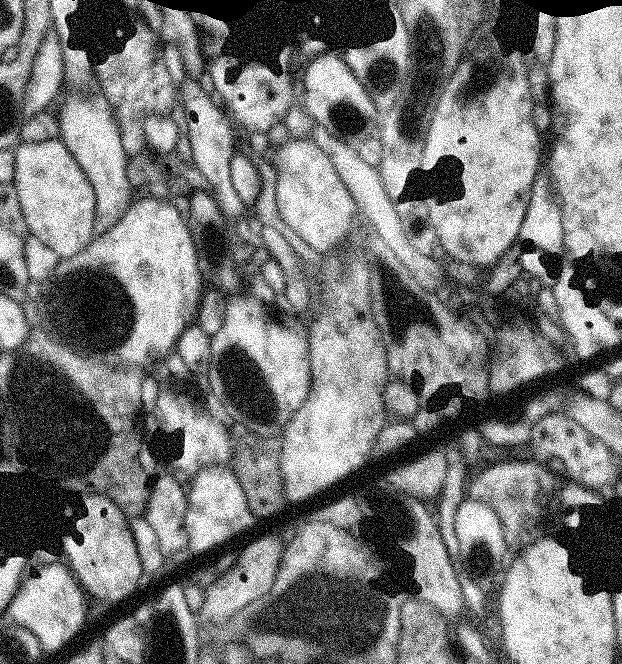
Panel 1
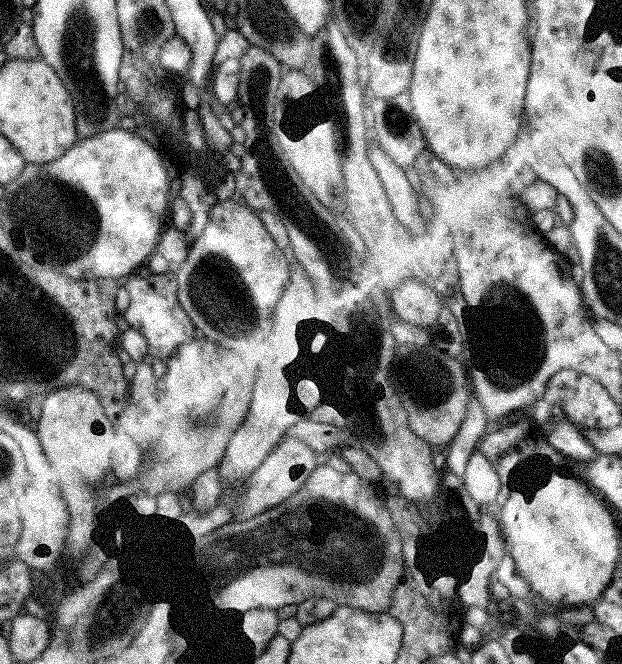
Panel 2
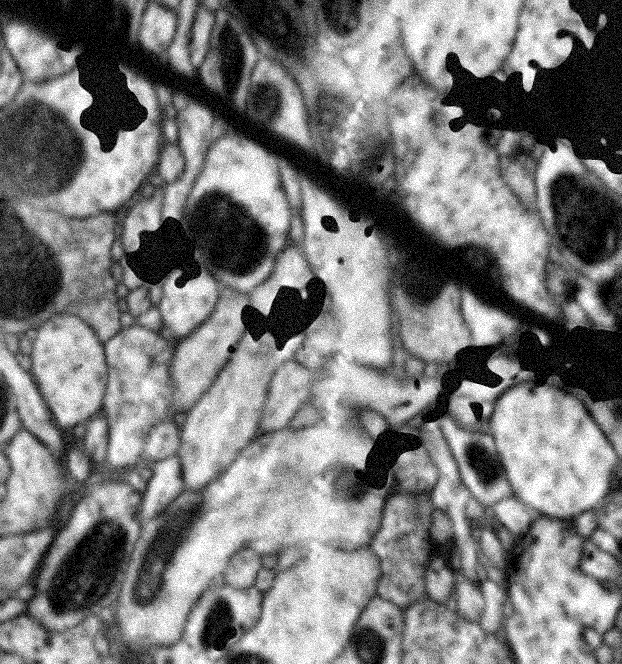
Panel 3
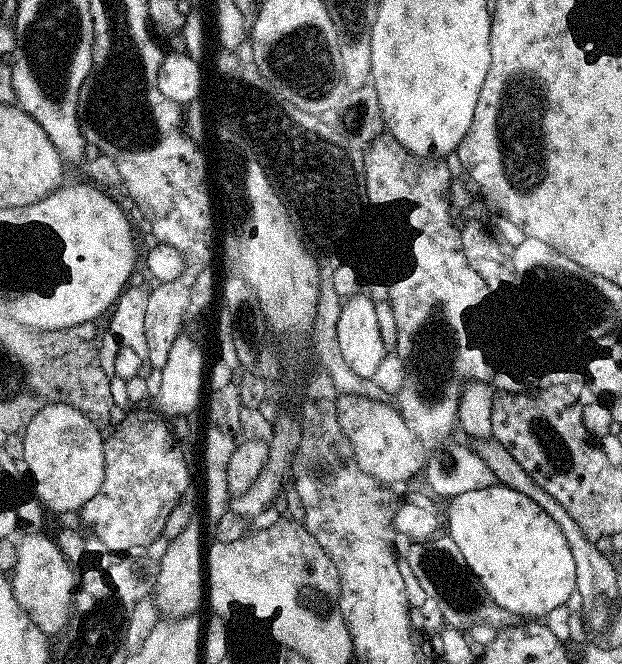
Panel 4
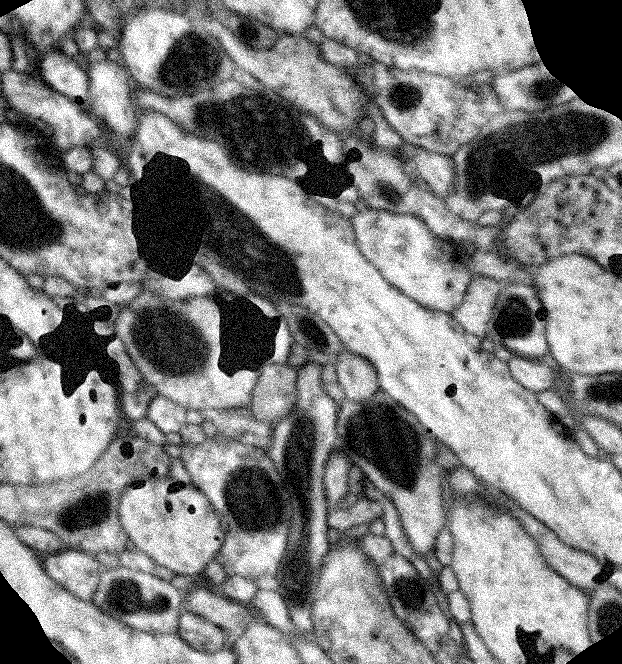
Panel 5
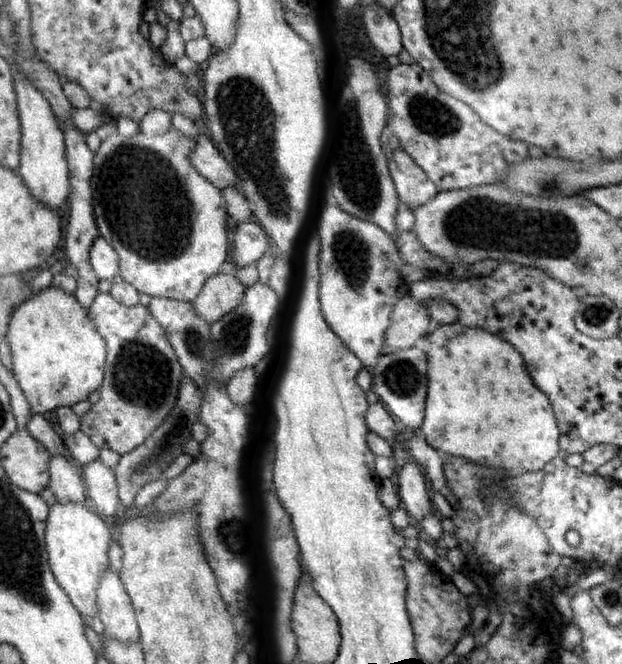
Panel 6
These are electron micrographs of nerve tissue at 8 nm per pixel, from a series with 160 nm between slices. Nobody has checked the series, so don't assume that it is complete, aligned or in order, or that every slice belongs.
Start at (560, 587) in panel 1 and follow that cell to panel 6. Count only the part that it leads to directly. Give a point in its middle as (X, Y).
(484, 409)

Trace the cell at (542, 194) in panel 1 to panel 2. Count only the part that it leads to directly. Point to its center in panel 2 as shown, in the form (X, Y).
(613, 272)

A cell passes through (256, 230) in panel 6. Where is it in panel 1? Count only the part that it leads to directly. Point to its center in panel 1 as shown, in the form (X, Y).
(260, 371)

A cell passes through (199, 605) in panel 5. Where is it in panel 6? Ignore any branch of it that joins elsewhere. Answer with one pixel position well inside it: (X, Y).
(70, 489)

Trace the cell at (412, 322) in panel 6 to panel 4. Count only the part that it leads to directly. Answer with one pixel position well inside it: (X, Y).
(386, 449)

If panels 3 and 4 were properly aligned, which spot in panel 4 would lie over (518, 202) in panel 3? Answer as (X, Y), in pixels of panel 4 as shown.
(486, 280)

